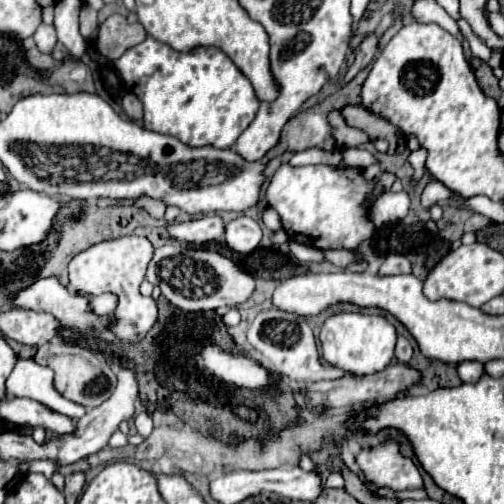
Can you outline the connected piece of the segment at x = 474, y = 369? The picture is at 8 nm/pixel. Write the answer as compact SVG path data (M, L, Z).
M462 361L462 363L458 363L458 377L464 383L476 381L482 373L484 373L484 365L478 363L478 361Z

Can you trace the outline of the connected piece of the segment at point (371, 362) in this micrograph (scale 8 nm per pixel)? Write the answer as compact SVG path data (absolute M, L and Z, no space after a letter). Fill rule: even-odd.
M340 313L326 319L320 331L322 357L350 373L350 375L372 375L386 369L394 357L396 329L380 315L362 315L362 313Z

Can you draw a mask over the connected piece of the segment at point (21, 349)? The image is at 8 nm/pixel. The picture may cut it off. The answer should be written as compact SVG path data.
M10 341L12 343L12 349L14 349L14 353L20 357L20 359L30 359L30 357L34 357L36 355L36 345L34 347L30 347L30 345L22 345L22 343L16 343L16 341Z

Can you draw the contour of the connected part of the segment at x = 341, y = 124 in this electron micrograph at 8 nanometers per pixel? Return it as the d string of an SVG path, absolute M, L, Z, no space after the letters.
M332 111L328 115L328 121L332 125L332 135L334 135L334 141L336 141L336 147L338 149L348 149L348 147L356 147L356 145L362 145L368 139L366 133L362 133L360 129L354 129L350 125L346 125L344 117L340 115L340 111Z

